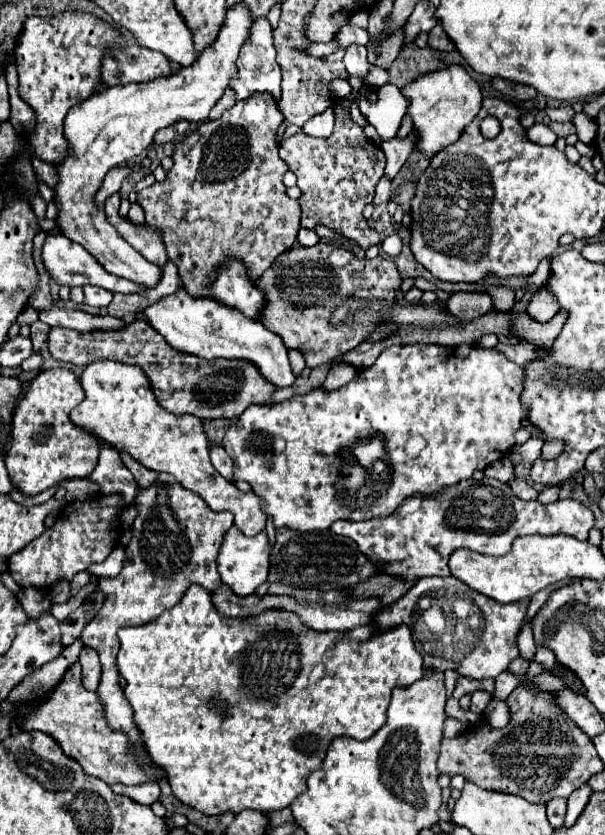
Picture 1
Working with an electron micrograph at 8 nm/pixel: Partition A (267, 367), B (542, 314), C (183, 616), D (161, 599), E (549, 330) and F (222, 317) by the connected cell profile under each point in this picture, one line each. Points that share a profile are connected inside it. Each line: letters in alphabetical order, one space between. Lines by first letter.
A F
B
C
D
E

